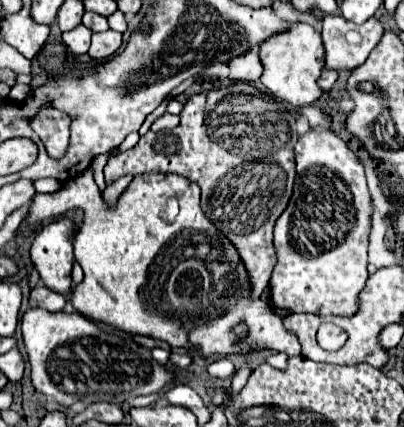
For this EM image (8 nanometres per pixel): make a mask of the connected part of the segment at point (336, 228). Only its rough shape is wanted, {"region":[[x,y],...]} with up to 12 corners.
{"region":[[331,132],[295,144],[271,306],[353,314],[371,194]]}

